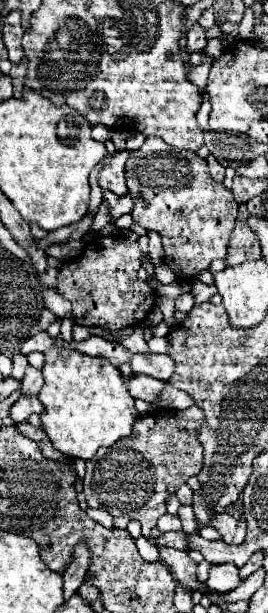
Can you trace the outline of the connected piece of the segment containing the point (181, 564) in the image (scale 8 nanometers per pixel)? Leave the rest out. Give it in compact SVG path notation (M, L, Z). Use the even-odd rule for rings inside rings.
M161 547L159 553L161 553L161 561L165 561L165 565L171 569L171 573L177 577L179 583L191 587L193 591L207 589L207 585L197 579L197 563L193 563L189 559L187 551L177 551L177 549Z

